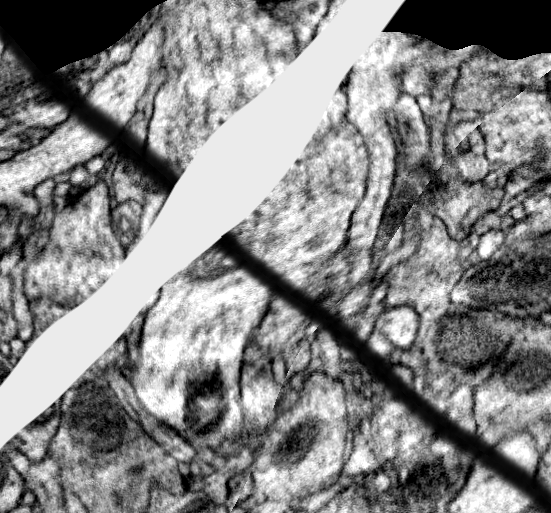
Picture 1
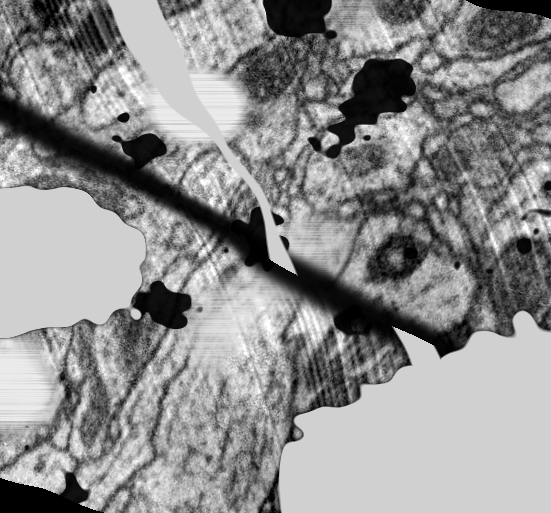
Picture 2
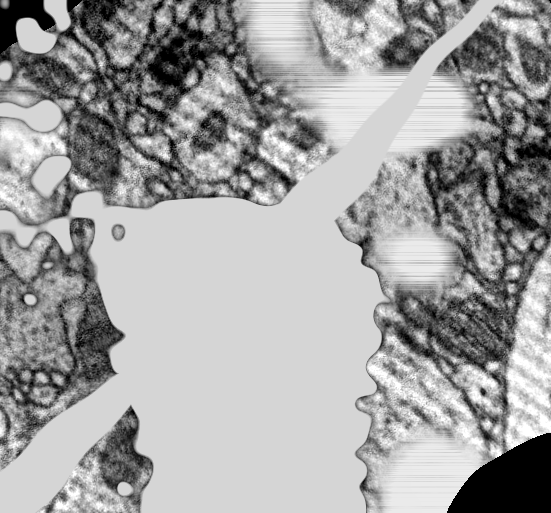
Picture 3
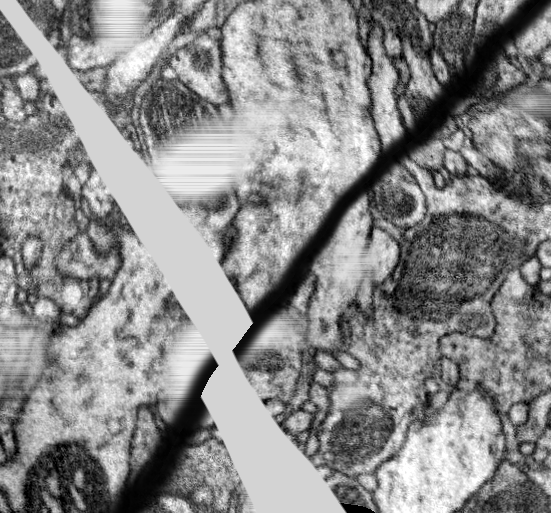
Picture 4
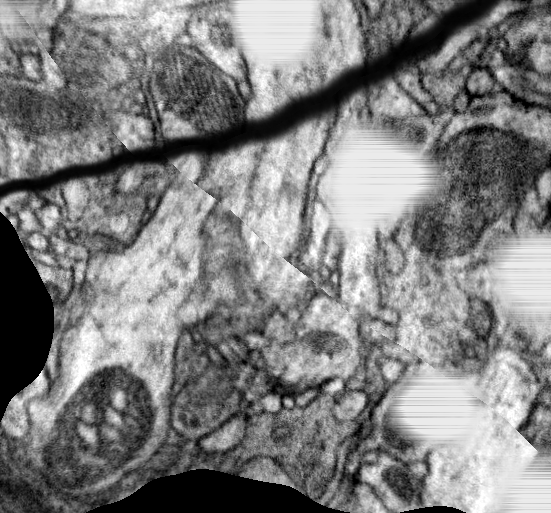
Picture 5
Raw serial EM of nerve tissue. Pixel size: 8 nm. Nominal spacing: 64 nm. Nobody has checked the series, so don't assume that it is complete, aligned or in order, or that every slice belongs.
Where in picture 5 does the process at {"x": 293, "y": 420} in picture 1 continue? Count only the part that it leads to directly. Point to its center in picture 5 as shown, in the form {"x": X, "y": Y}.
{"x": 327, "y": 348}

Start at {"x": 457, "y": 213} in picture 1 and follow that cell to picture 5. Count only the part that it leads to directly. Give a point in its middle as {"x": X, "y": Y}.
{"x": 445, "y": 88}

